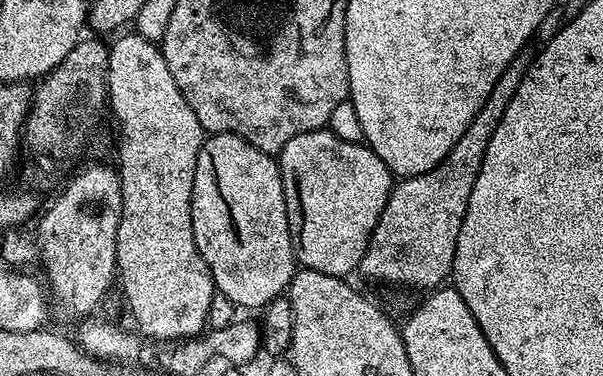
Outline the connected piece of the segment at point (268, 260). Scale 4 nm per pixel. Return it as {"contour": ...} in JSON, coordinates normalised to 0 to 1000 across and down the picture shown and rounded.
{"contour":[[[360,351],[347,359],[333,388],[328,441],[322,452],[318,609],[328,676],[335,676],[342,697],[360,779],[373,785],[393,822],[436,822],[476,769],[494,721],[484,625],[478,609],[464,439],[446,407],[428,399],[400,362]]]}

